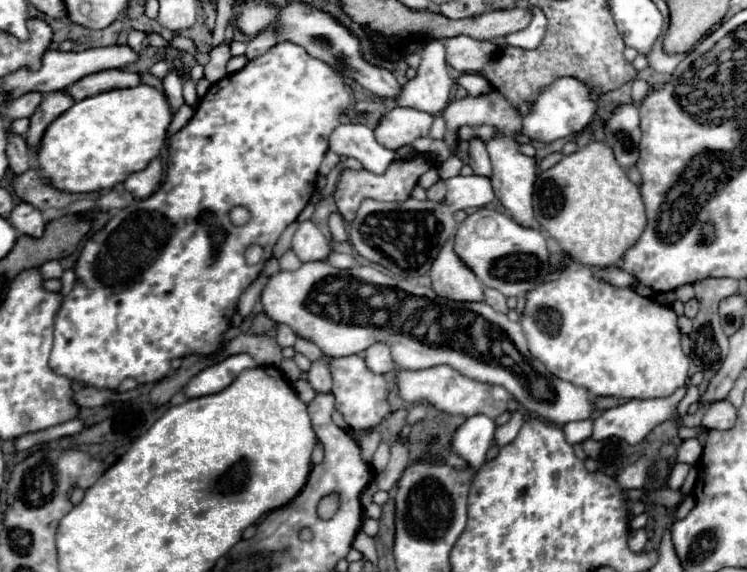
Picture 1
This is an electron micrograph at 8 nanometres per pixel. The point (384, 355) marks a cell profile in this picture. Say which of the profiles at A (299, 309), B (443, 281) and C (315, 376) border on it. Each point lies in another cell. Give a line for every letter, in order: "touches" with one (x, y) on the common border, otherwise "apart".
A: touches (388, 348)
B: apart
C: apart

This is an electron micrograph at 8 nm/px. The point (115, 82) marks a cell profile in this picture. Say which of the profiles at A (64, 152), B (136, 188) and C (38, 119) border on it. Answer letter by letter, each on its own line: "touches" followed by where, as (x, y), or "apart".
A: touches (107, 90)
B: apart
C: touches (70, 96)

